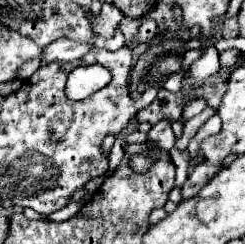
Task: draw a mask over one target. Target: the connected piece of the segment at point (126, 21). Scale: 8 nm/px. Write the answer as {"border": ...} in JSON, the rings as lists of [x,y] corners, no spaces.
{"border":[[[123,17],[123,19],[121,19],[119,29],[121,29],[121,33],[125,35],[125,45],[127,45],[129,49],[135,49],[135,47],[137,47],[137,43],[133,43],[133,39],[137,37],[139,27],[141,27],[141,19],[129,19],[129,17]]]}

